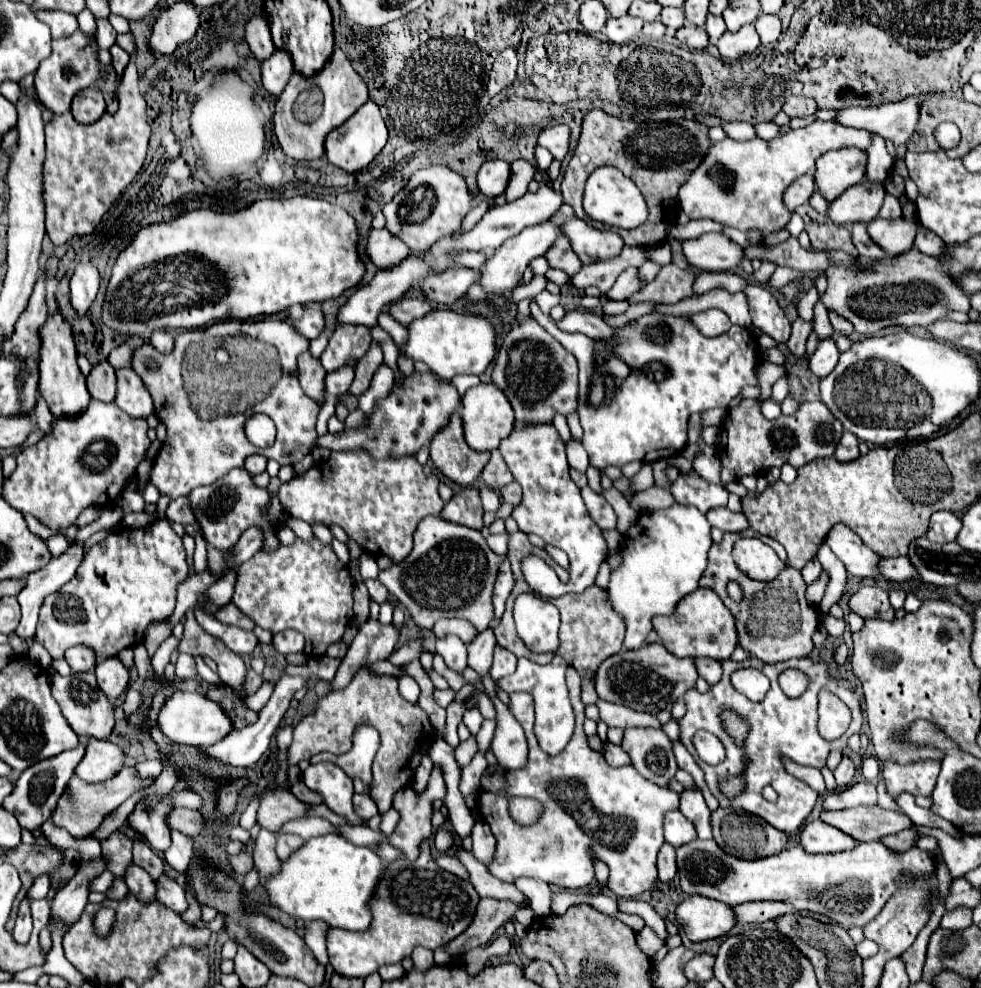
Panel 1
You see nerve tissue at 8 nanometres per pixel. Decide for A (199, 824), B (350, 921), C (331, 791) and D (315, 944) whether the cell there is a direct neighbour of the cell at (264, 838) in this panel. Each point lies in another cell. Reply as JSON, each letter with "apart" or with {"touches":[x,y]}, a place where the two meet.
{"A":"apart","B":{"touches":[271,872]},"C":"apart","D":"apart"}

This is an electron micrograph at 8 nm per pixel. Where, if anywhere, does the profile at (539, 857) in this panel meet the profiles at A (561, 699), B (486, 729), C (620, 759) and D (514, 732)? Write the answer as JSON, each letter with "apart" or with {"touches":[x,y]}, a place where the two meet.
{"A":{"touches":[534,716]},"B":"apart","C":{"touches":[612,766]},"D":{"touches":[526,739]}}

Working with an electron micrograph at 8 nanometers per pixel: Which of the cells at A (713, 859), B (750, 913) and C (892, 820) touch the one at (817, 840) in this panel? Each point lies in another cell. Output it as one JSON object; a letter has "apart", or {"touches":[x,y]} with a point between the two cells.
{"A":{"touches":[825,852]},"B":"apart","C":{"touches":[839,829]}}

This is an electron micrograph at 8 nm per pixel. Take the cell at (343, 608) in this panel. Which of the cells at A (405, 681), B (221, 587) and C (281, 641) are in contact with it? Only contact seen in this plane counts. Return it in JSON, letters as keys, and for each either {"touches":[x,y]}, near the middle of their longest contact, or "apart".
{"A":"apart","B":{"touches":[234,586]},"C":{"touches":[296,631]}}

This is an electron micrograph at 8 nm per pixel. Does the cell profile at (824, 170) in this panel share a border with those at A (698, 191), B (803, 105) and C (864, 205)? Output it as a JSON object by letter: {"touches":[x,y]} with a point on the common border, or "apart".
{"A":{"touches":[834,149]},"B":"apart","C":{"touches":[846,189]}}

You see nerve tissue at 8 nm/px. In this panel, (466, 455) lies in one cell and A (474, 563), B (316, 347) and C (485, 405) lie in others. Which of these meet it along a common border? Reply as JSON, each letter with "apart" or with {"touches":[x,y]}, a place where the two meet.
{"A":"apart","B":"apart","C":{"touches":[465,439]}}

